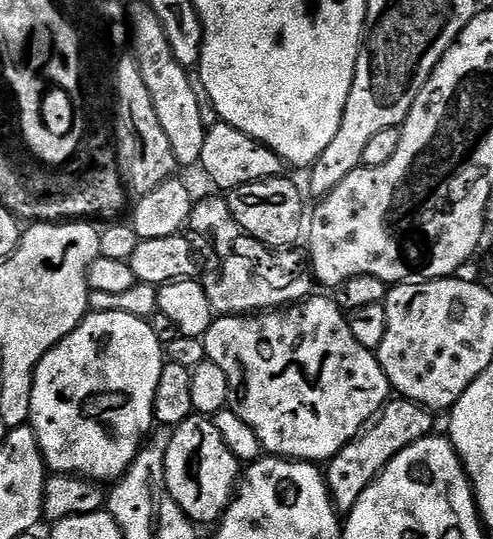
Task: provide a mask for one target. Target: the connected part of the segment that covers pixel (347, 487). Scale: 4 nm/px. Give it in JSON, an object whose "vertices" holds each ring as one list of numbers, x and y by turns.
{"vertices":[[405,399,387,401,373,422,358,436,353,437,335,457,331,457,325,466,324,481,328,489,330,485,330,493,334,496,333,504,343,511,349,510,356,504,358,496,369,487,386,464,393,461,396,454,416,443,421,437,431,436,435,432,434,417,435,414,431,410,425,409,423,405,417,405,414,401]]}

